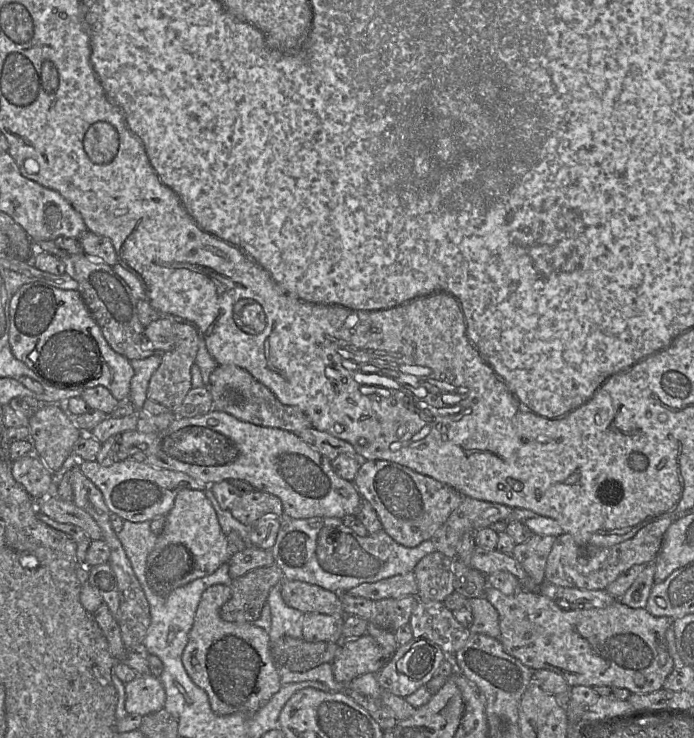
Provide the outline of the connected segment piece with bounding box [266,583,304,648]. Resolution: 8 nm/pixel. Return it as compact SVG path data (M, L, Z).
M281 583L271 588L266 603L271 609L270 648L271 643L285 635L302 638L304 613L284 602L281 595Z

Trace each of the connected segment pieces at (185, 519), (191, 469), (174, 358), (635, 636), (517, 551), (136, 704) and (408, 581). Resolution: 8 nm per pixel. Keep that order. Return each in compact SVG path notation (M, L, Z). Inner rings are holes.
M182 489L165 516L164 528L147 558L147 582L157 595L167 597L176 588L214 573L222 564L228 563L233 552L230 540L223 532L205 493Z
M216 410L192 418L176 417L166 429L156 433L141 433L137 430L123 432L101 444L96 458L98 463L110 466L123 460L135 460L157 469L182 472L205 484L229 479L246 481L255 490L277 496L283 505L283 516L295 519L311 517L342 519L346 515L355 515L362 499L353 481L341 478L334 471L331 460L310 447L295 433L244 422L228 413Z
M175 322L173 323L173 329L175 347L171 351L158 353L161 354L161 363L153 373L147 389L147 399L166 406L171 413L178 411L187 393L192 388L191 367L195 363L199 348L198 330L195 326Z
M489 585L484 597L498 611L504 651L532 670L547 669L560 674L570 687L610 686L627 689L631 694L649 694L663 689L664 681L674 669L666 641L666 631L673 619L655 617L646 608L631 608L615 600L603 608L563 609L539 590L520 589L506 595Z
M533 534L527 541L516 544L511 553L536 586L545 582L546 561L555 538L551 535Z
M138 675L125 684L125 710L128 714L145 716L164 708L166 692L159 678Z
M413 571L395 575L376 582L362 583L345 593L351 596L363 597L372 601L386 598L401 598L416 596L418 587Z

